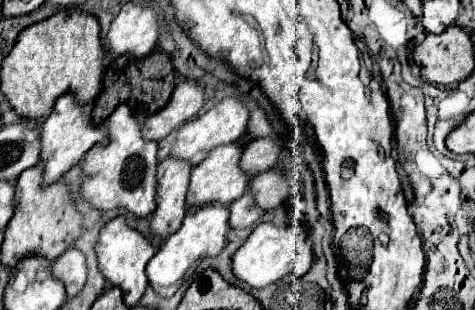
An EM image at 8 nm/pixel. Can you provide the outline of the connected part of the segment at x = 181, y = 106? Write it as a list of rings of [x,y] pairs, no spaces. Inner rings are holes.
[[[182,81],[172,93],[172,99],[168,105],[146,119],[142,127],[142,137],[146,141],[160,141],[170,131],[184,125],[188,119],[192,119],[204,105],[204,87],[200,87],[196,81]]]

